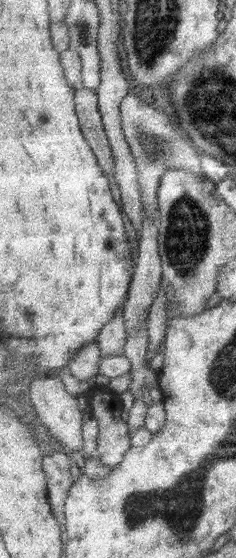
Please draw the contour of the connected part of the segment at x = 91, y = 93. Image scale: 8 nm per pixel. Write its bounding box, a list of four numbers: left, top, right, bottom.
[75,86,116,181]

